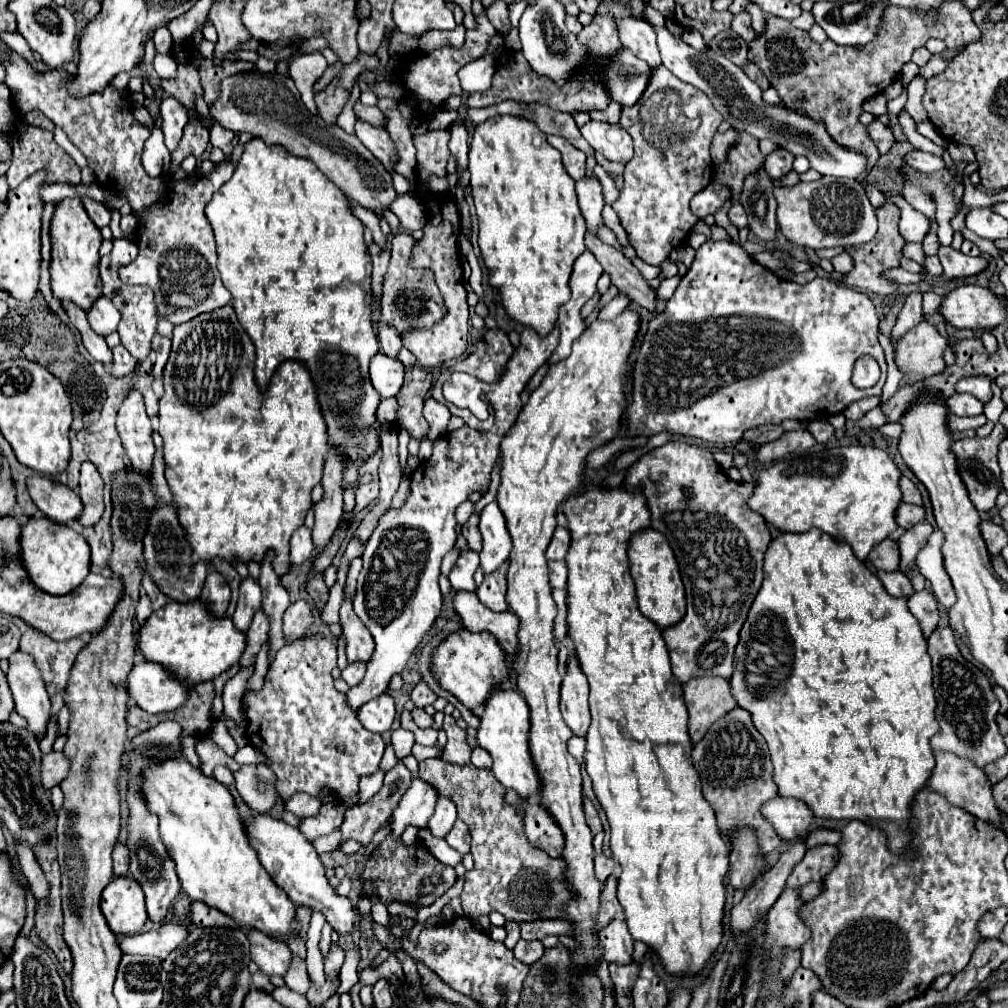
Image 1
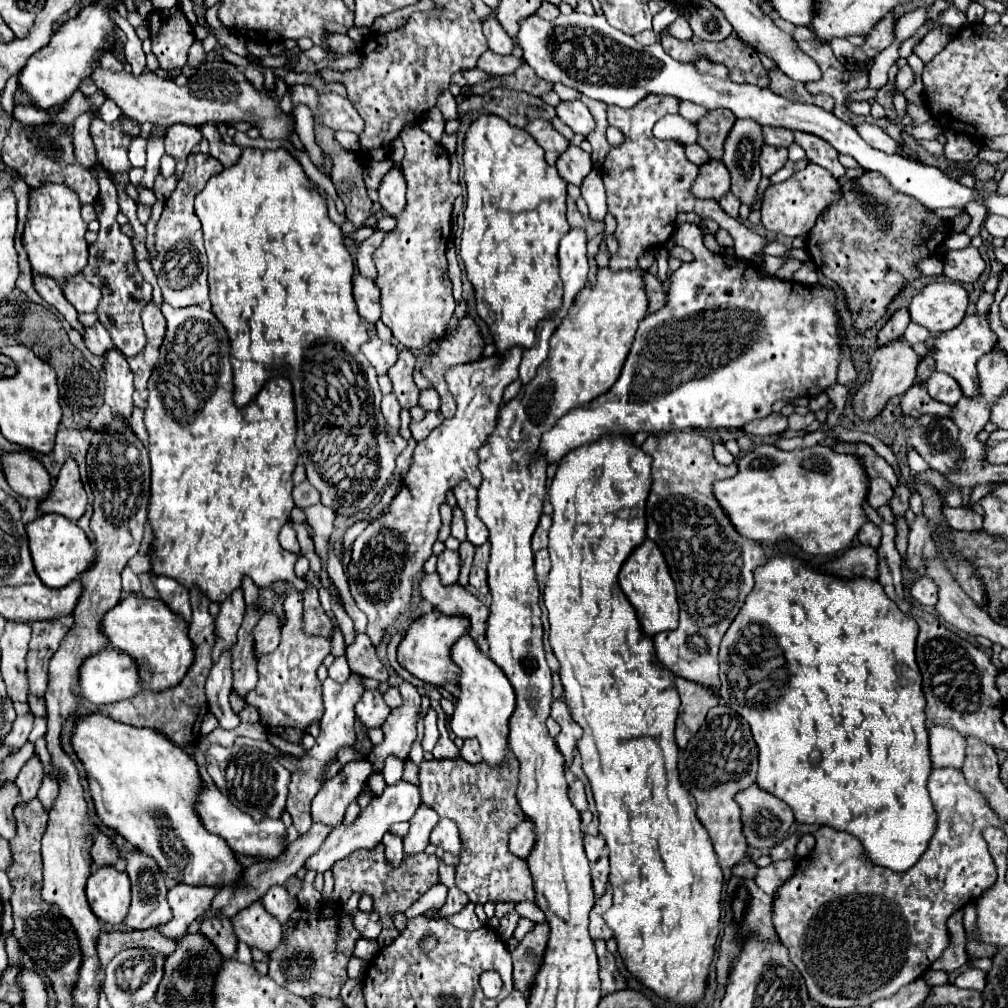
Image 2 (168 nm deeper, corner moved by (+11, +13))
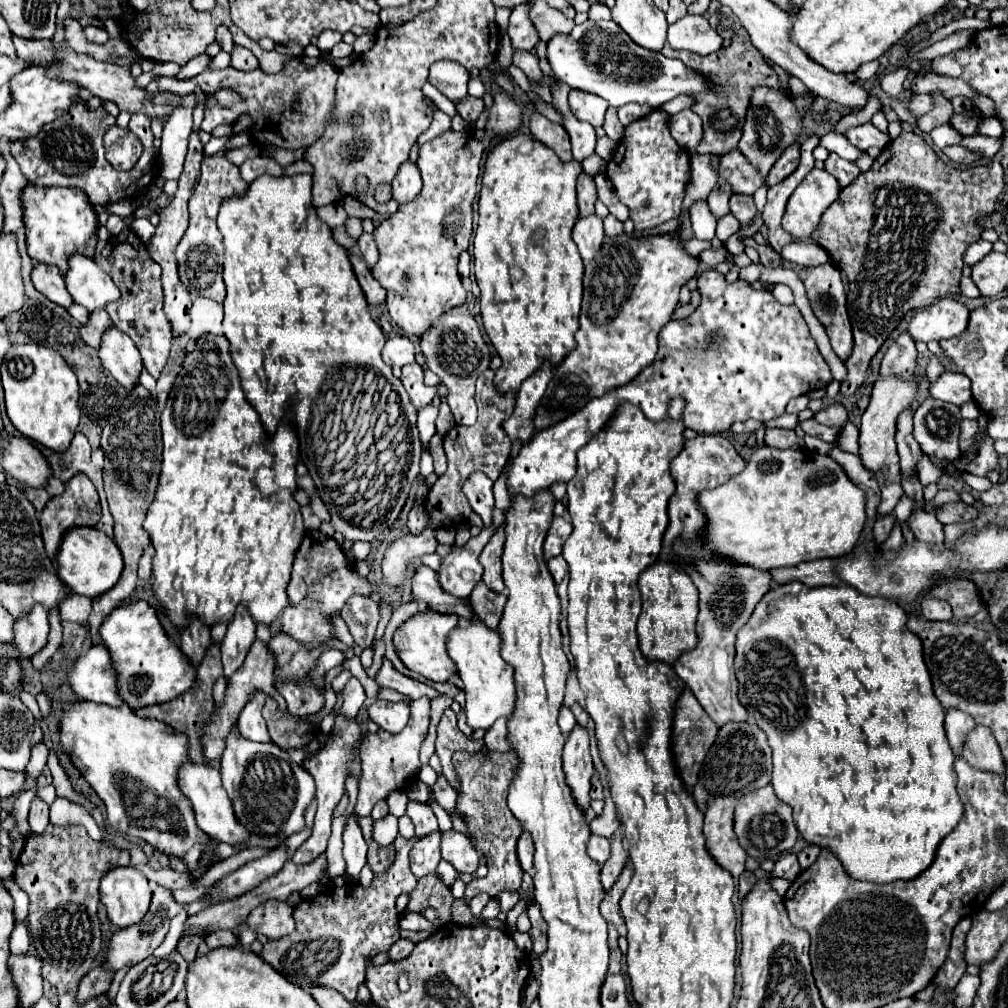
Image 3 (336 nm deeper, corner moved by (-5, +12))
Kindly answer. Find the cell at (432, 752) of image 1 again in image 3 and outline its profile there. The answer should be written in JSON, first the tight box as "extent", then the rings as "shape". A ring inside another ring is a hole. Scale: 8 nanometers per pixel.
{"extent":[356,697,430,817],"shape":[[[420,697],[416,701],[410,703],[410,721],[408,725],[396,733],[390,735],[386,731],[378,731],[378,733],[366,733],[364,739],[360,741],[360,761],[362,761],[362,777],[360,777],[360,793],[358,793],[358,803],[356,803],[356,815],[358,817],[370,817],[372,807],[380,801],[386,799],[388,793],[392,789],[406,789],[410,781],[416,779],[416,773],[420,771],[420,745],[424,741],[424,737],[428,735],[428,725],[430,725],[430,699],[428,697]]]}

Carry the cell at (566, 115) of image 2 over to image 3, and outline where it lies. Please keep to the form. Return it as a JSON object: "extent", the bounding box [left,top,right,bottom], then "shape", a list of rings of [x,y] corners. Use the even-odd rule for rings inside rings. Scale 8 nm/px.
{"extent":[568,89,608,127],"shape":[[[572,89],[568,95],[568,105],[570,105],[570,111],[574,113],[574,117],[578,121],[586,121],[592,127],[604,125],[604,115],[606,115],[608,103],[602,97]]]}

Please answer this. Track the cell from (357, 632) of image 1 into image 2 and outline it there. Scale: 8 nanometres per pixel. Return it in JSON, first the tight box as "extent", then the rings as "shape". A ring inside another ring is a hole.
{"extent":[346,634,388,682],"shape":[[[356,634],[356,640],[352,646],[346,648],[346,660],[350,668],[364,678],[376,678],[380,682],[388,680],[388,672],[384,670],[384,664],[378,660],[372,642],[366,634]]]}

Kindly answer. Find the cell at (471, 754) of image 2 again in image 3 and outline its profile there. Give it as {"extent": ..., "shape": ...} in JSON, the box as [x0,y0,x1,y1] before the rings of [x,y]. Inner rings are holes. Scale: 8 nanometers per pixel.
{"extent":[484,721,510,751],"shape":[[[496,721],[496,725],[492,725],[492,729],[486,731],[484,735],[484,745],[488,751],[510,751],[510,741],[508,741],[508,729],[506,729],[506,721]]]}

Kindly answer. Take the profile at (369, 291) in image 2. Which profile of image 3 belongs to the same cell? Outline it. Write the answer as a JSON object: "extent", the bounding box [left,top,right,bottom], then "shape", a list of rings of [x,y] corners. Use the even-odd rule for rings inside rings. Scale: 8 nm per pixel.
{"extent":[350,253,386,307],"shape":[[[350,253],[350,261],[352,261],[352,267],[356,271],[356,277],[358,277],[360,285],[362,285],[362,291],[364,291],[364,295],[368,299],[368,305],[370,307],[382,307],[384,301],[386,301],[384,287],[374,279],[370,267],[364,265],[364,259],[362,257]]]}

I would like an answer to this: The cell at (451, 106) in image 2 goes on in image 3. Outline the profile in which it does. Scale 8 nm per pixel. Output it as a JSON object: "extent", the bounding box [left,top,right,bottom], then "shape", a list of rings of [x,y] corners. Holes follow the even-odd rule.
{"extent":[428,61,468,105],"shape":[[[438,61],[430,69],[428,81],[454,105],[460,103],[464,97],[468,97],[466,85],[468,85],[468,71],[462,65],[456,65],[454,61]]]}

